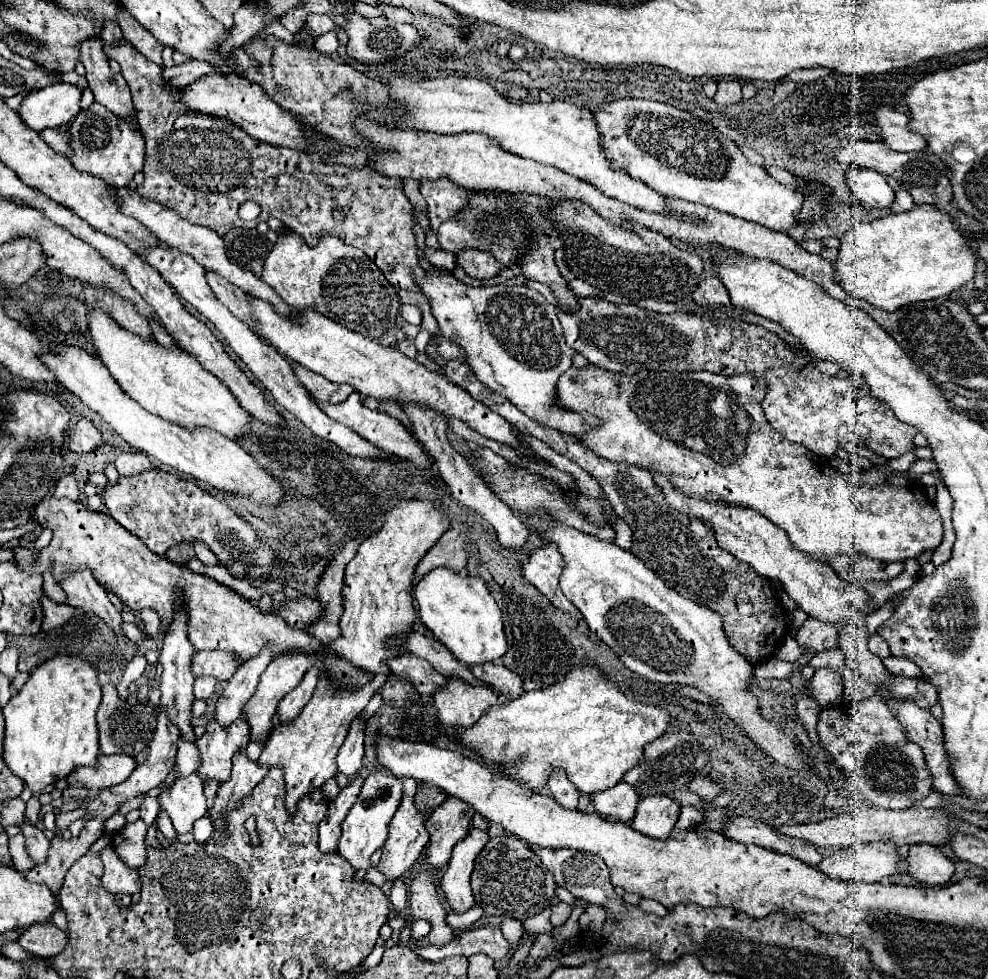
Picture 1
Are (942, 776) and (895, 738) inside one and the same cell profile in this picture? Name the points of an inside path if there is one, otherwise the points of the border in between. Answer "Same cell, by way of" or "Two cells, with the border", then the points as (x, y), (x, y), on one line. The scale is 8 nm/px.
Two cells, with the border (892, 702), (891, 707), (898, 717), (900, 724), (902, 724), (906, 736), (923, 750), (926, 764), (933, 778), (934, 790)

